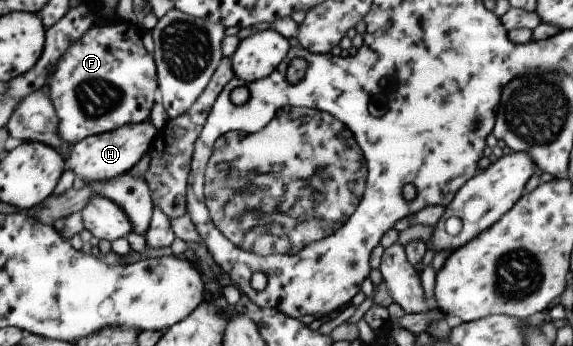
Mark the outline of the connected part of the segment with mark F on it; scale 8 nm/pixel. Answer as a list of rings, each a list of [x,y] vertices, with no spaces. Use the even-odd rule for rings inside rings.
[[[120,20],[107,26],[98,23],[91,27],[59,59],[57,71],[51,75],[47,85],[59,123],[55,135],[61,137],[61,141],[69,145],[79,143],[82,139],[92,135],[115,131],[123,125],[149,120],[151,109],[158,100],[155,98],[158,77],[152,53],[149,53],[143,45],[139,24],[133,24],[127,20]]]

